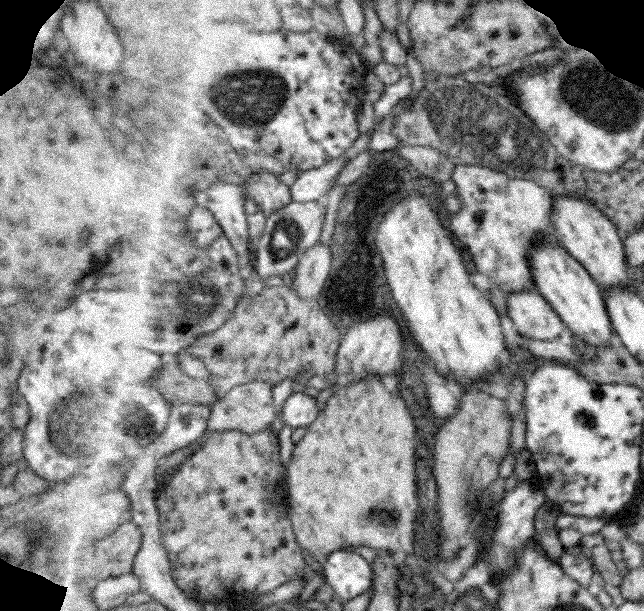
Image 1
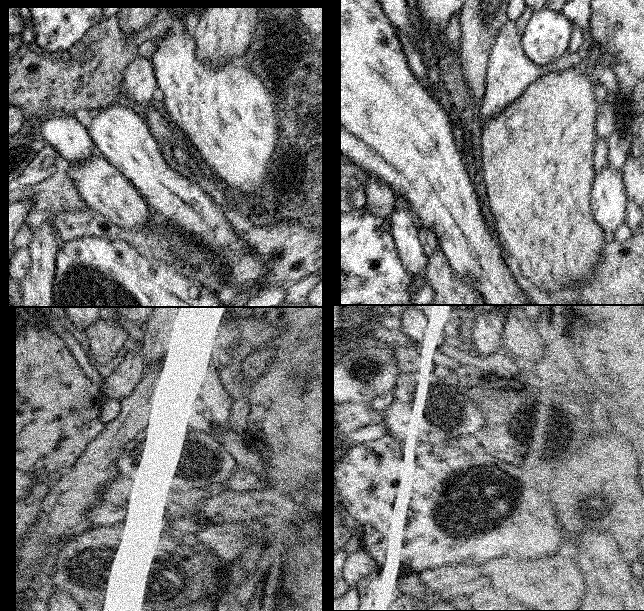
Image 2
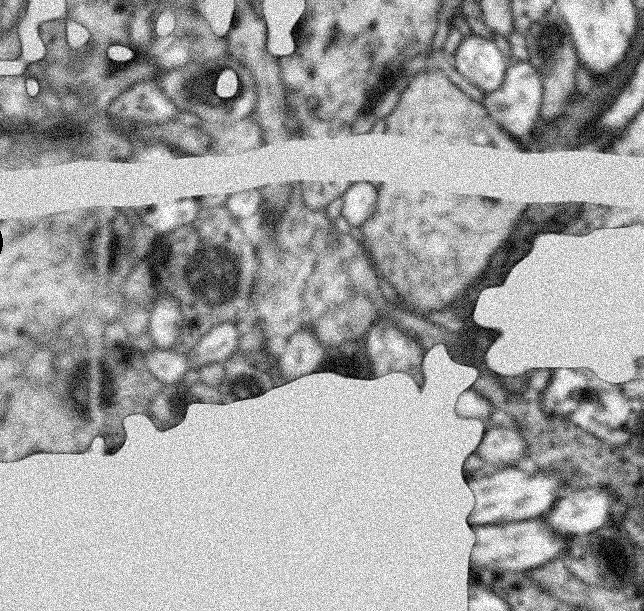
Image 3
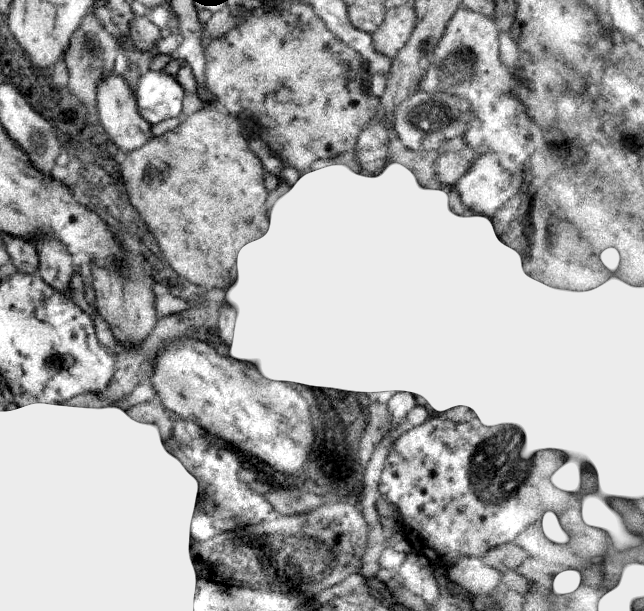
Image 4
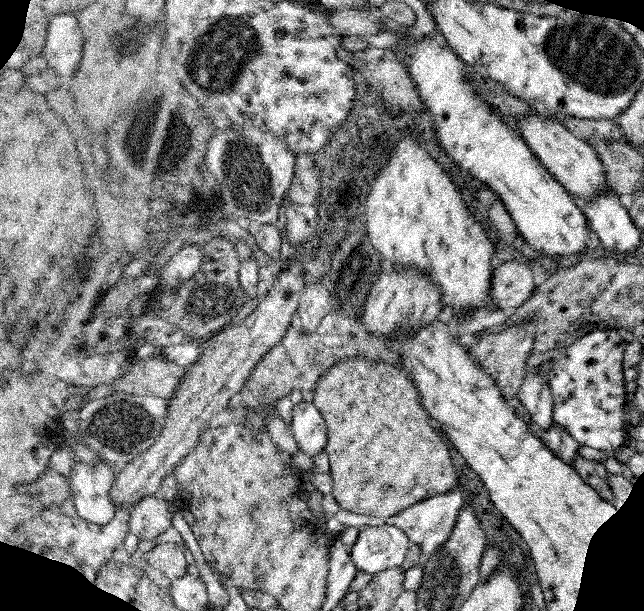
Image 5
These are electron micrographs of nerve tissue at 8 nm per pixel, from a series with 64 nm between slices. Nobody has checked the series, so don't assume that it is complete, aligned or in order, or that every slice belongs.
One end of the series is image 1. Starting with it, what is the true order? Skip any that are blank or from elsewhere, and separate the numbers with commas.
1, 4, 3, 2, 5

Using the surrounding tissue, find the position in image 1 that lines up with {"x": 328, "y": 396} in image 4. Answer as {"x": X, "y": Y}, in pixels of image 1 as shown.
{"x": 355, "y": 229}

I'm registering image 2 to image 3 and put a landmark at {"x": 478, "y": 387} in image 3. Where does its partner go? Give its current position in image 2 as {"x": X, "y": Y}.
{"x": 164, "y": 20}

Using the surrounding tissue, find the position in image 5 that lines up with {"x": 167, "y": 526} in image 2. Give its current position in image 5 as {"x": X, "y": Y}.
{"x": 177, "y": 353}

